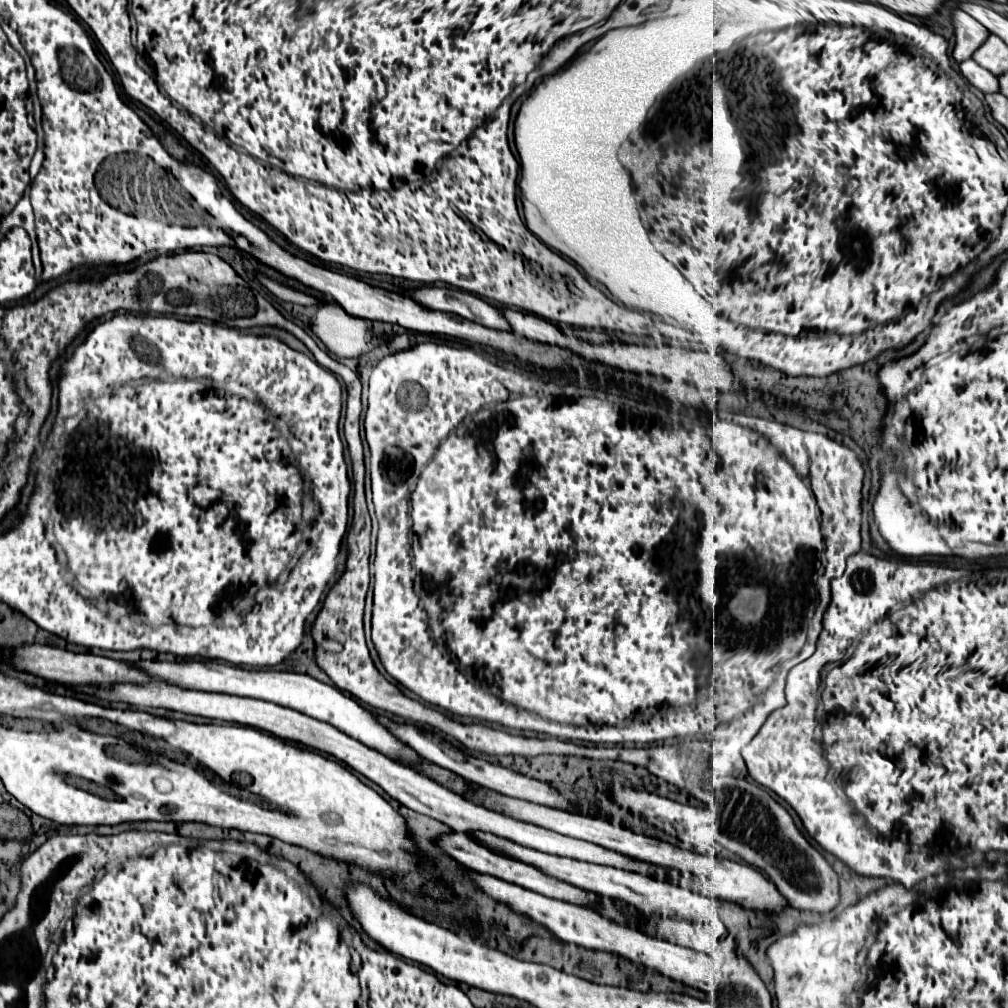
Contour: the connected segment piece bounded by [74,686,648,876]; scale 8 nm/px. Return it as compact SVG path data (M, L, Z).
M74 686L74 690L86 692L86 694L94 694L94 696L104 698L108 702L126 702L126 704L132 704L132 706L146 706L146 708L168 708L168 710L178 710L178 712L216 718L216 720L226 720L226 722L238 722L238 724L244 724L244 726L266 730L266 732L270 732L270 734L274 734L278 738L292 740L292 742L304 744L304 746L308 746L312 750L318 750L318 752L334 756L336 760L348 764L356 772L360 772L366 778L370 778L372 782L376 782L380 788L384 788L402 806L406 806L406 808L410 808L414 812L420 812L424 816L436 818L436 820L448 824L452 830L458 830L458 832L484 830L484 832L492 832L496 836L508 838L508 840L512 840L516 844L522 844L522 846L546 852L546 854L568 856L568 858L594 862L594 864L606 864L606 866L614 866L614 868L622 868L622 870L630 870L630 872L638 872L638 874L648 876L648 870L642 870L644 864L642 862L634 862L628 856L616 854L612 850L604 850L602 846L596 846L592 842L584 842L584 840L576 840L576 838L570 838L570 836L556 834L552 830L544 830L544 828L534 826L534 824L518 822L518 820L506 818L502 814L492 814L492 812L488 812L488 810L484 810L480 806L472 806L472 802L464 802L464 798L460 798L458 794L452 794L450 790L444 790L444 788L436 786L432 780L424 778L422 774L414 774L414 770L408 770L406 766L400 766L398 762L390 762L390 758L384 758L376 750L364 746L362 742L356 742L354 738L346 736L344 732L340 732L332 724L320 722L320 720L310 718L310 716L304 716L304 714L300 714L300 712L296 712L292 708L286 708L286 706L278 706L278 704L272 704L272 702L266 702L266 700L256 700L256 698L232 696L232 694L220 694L220 692L184 690L184 688L176 688L176 686L116 686L116 690L92 690L92 686Z

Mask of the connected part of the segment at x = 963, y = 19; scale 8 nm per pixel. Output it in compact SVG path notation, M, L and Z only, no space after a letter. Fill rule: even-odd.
M956 8L952 14L952 26L956 36L956 46L952 56L958 62L970 58L972 50L976 50L976 46L980 46L980 42L984 42L984 38L988 36L988 30L960 8Z

